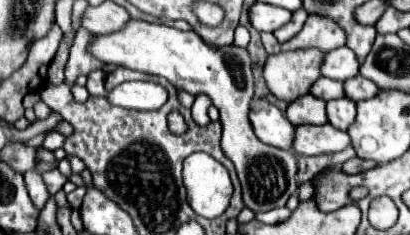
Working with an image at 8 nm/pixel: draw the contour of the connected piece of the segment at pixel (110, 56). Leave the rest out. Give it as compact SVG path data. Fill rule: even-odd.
M131 18L115 34L93 36L87 52L107 64L121 64L123 68L163 76L175 88L183 88L191 94L207 94L213 100L213 106L219 108L223 154L235 164L243 188L243 202L253 212L267 212L277 206L285 206L289 196L297 190L297 162L293 152L263 144L251 130L247 114L253 98L253 74L247 50L237 46L209 48L195 32L181 32L169 26Z

